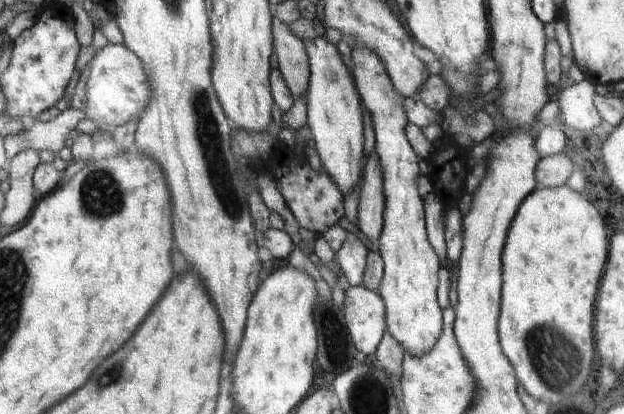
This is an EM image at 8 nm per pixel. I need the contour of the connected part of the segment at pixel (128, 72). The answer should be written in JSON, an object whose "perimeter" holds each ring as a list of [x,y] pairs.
{"perimeter":[[[106,44],[95,52],[90,60],[90,76],[86,81],[86,116],[100,127],[106,126],[111,133],[116,127],[130,123],[143,114],[152,98],[151,84],[147,80],[147,70],[135,52],[123,44]]]}

